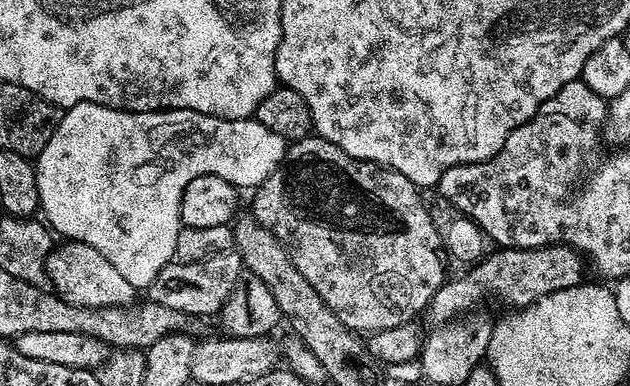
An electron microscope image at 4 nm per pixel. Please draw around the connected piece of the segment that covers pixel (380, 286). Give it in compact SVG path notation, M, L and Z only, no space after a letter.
M310 134L292 141L280 166L257 185L252 196L253 219L275 234L299 274L311 282L339 322L357 334L372 334L410 323L416 312L424 313L430 307L433 296L447 280L441 261L441 236L430 205L428 208L421 197L422 189L393 168L356 160L322 136Z

